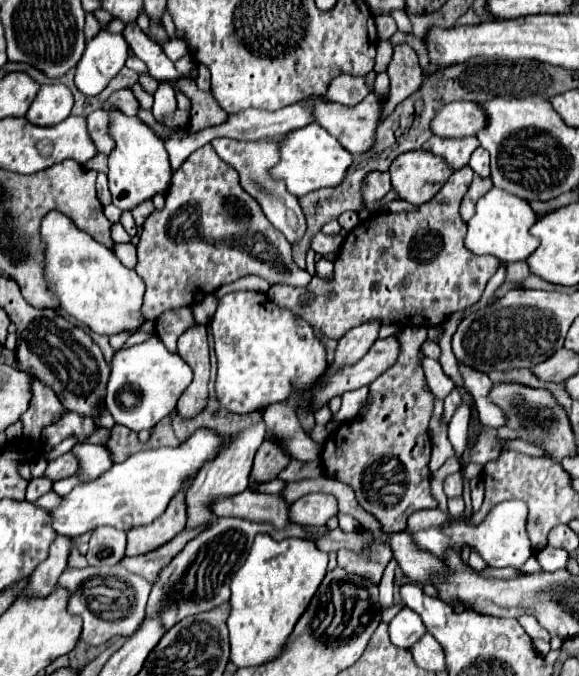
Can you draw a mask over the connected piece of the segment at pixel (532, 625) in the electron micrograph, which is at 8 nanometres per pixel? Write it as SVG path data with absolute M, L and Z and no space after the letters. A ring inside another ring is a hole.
M530 614L522 616L518 622L524 626L524 630L530 634L530 638L542 638L544 642L550 642L550 634L546 630L542 630L542 626Z

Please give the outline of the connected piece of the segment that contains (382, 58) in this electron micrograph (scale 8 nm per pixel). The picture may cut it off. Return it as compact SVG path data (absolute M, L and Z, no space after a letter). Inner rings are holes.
M382 40L382 42L378 44L378 70L380 70L380 72L386 72L390 60L392 60L392 46L390 46L390 42Z

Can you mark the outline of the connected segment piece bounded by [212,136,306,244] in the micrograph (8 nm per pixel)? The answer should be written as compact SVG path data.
M276 136L276 138L264 140L264 142L238 142L238 140L230 140L230 138L214 138L212 146L226 164L230 164L232 168L238 170L240 184L244 186L244 190L248 190L248 194L258 198L260 206L266 210L266 216L270 218L274 228L278 228L290 244L296 244L306 234L306 216L298 204L298 198L288 194L288 190L284 190L284 184L276 182L268 174L268 168L272 164L276 164L276 142L280 138L282 136Z

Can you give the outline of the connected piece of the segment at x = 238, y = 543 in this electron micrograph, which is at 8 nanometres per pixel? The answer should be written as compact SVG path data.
M214 518L196 538L192 538L192 542L184 546L182 552L178 552L172 558L170 564L166 564L160 570L156 582L152 584L144 620L162 620L164 630L170 630L176 622L180 622L186 616L200 614L228 602L230 582L236 570L244 564L254 536L260 532L274 534L274 538L278 540L282 540L284 536L308 538L308 534L304 534L304 530L298 526L288 526L288 530L274 530L268 524L244 522L240 518Z

